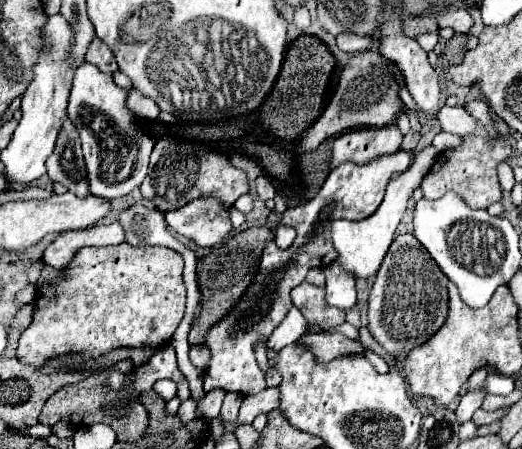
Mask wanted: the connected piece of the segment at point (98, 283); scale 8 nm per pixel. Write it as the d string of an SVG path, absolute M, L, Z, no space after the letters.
M120 243L120 245L110 245L110 247L84 247L84 249L80 249L76 253L74 261L64 269L62 281L36 291L36 299L34 299L36 313L34 313L32 323L28 325L28 329L20 337L18 359L22 359L24 363L28 363L32 367L42 367L46 363L46 359L58 357L58 355L64 355L70 351L80 353L82 357L98 357L98 355L104 355L116 347L142 347L142 345L160 347L160 345L166 345L170 341L172 333L176 331L176 327L180 325L180 321L184 317L184 309L186 309L186 289L184 289L184 281L182 281L182 271L184 271L182 255L174 249L168 249L168 247L132 247L128 243Z

